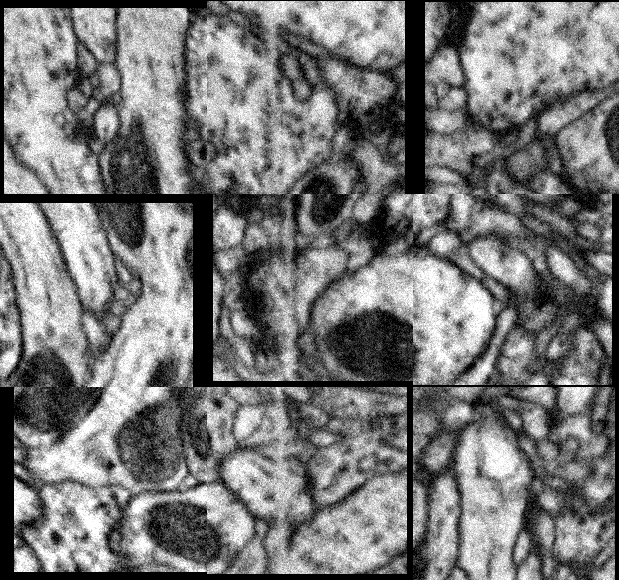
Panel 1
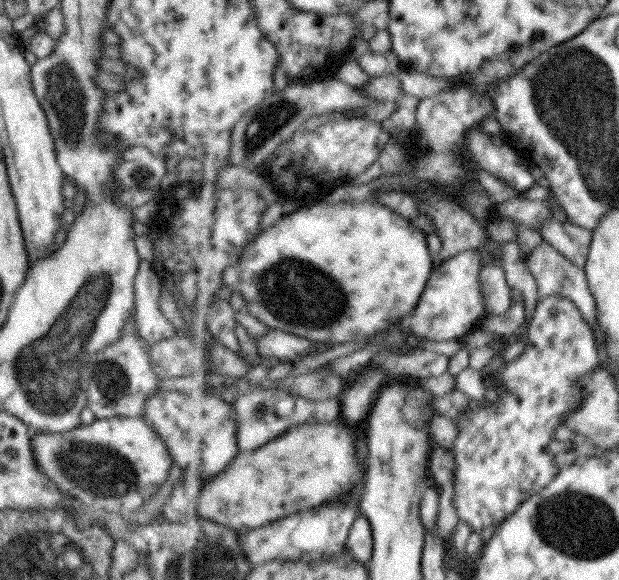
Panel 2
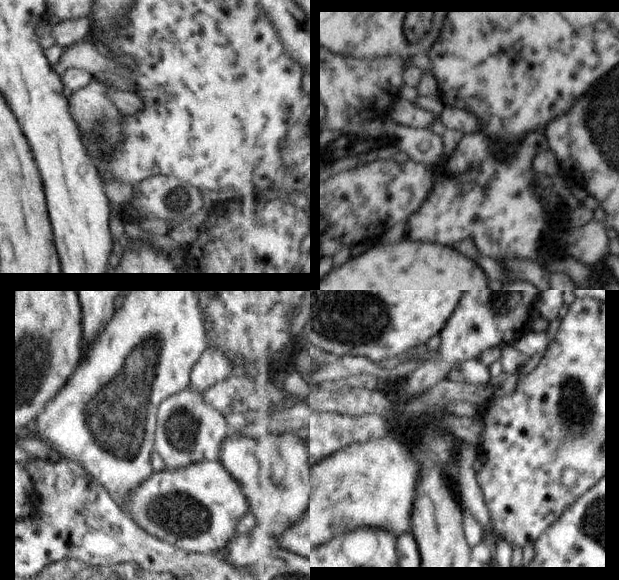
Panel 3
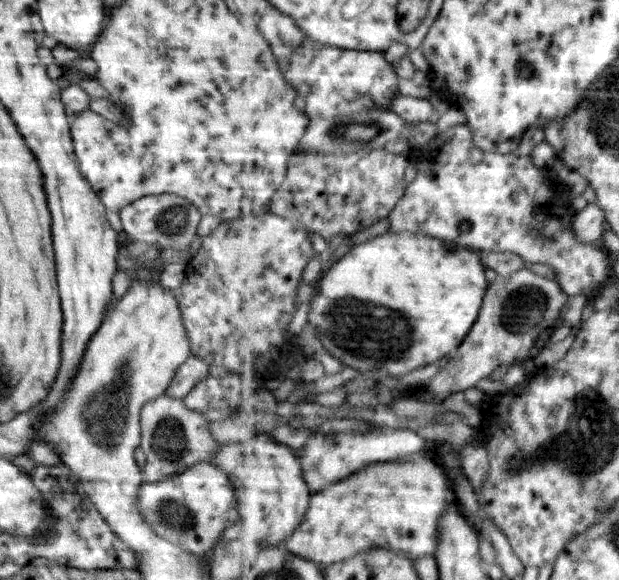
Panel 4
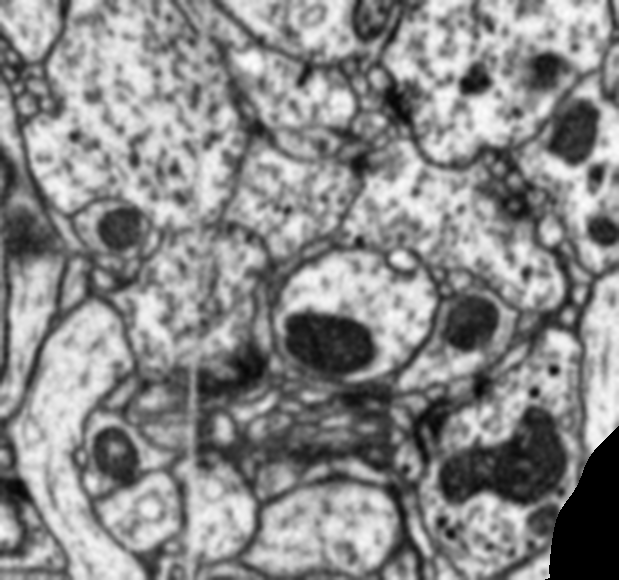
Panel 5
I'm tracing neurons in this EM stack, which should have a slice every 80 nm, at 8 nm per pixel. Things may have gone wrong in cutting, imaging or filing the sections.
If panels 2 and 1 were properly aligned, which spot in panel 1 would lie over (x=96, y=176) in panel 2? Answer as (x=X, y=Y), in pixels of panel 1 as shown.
(x=156, y=263)

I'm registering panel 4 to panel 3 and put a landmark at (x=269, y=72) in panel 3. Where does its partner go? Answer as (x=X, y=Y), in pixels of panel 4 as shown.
(x=269, y=89)

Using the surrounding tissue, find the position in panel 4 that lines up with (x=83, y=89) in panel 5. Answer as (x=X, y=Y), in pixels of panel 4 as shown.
(x=129, y=85)

